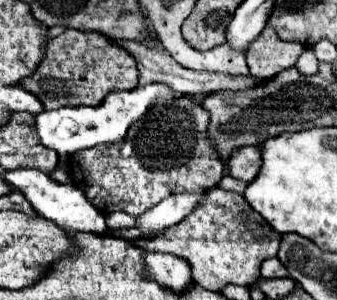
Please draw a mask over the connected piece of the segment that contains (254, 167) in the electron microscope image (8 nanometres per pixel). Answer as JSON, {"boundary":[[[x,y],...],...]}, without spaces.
{"boundary":[[[240,147],[232,153],[228,161],[228,175],[250,183],[260,173],[260,167],[262,167],[260,159],[262,159],[262,153],[258,147]]]}

